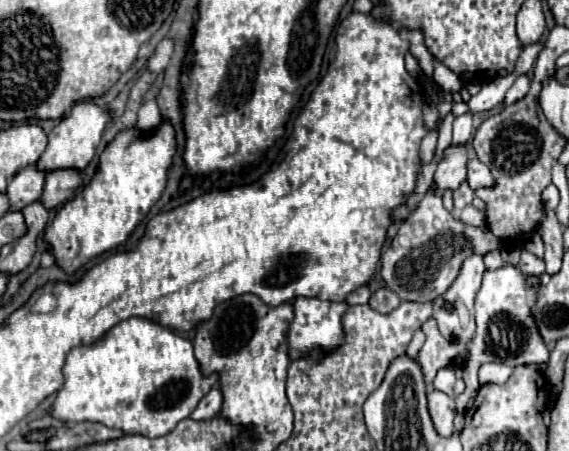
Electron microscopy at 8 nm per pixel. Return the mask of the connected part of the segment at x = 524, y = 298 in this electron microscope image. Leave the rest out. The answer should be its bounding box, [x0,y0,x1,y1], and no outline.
[455,264,550,414]

